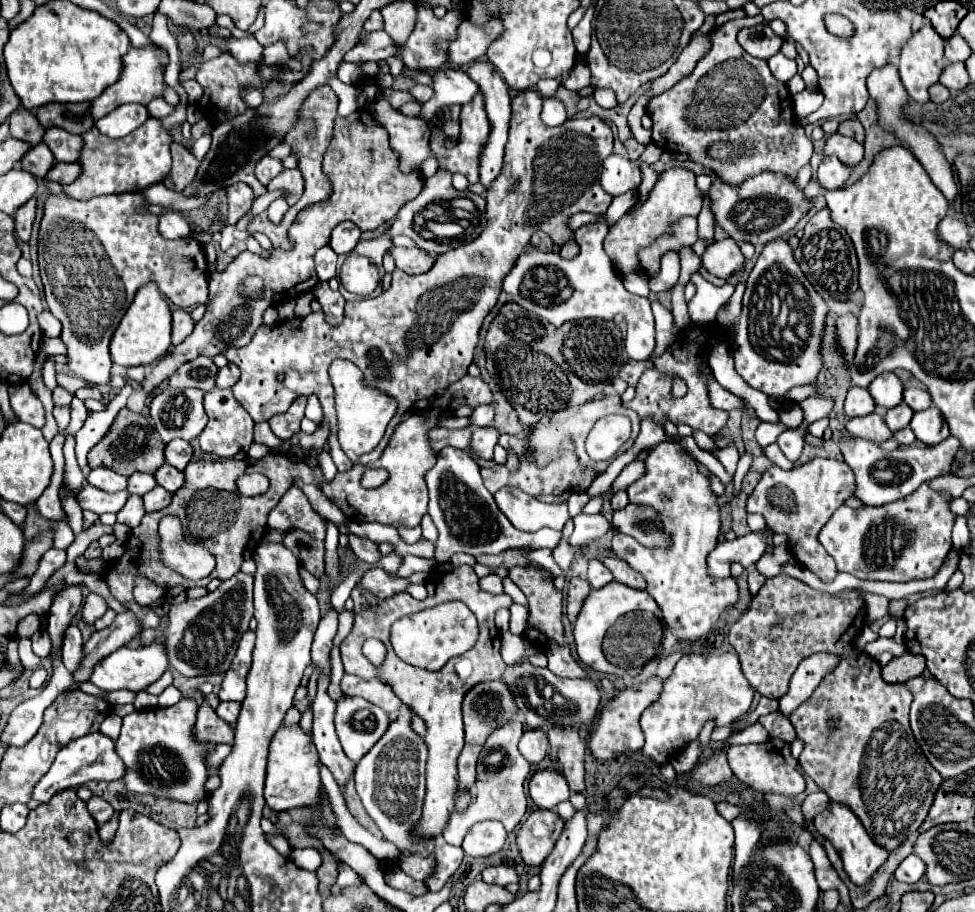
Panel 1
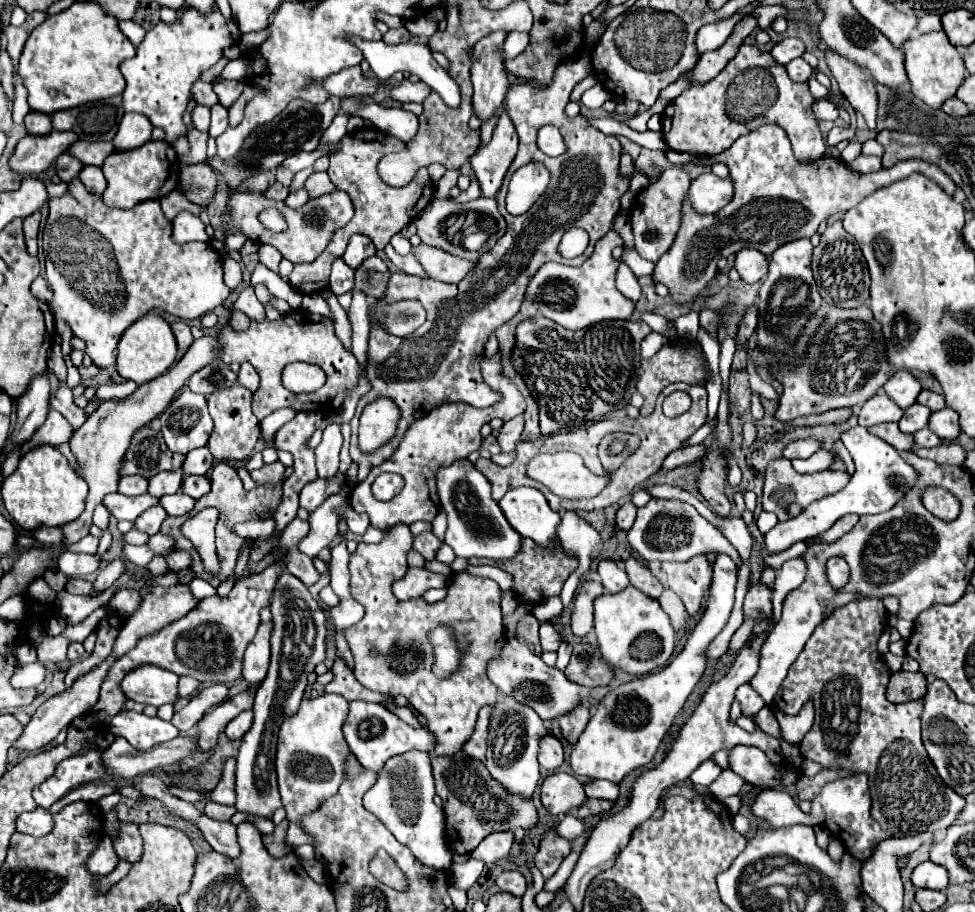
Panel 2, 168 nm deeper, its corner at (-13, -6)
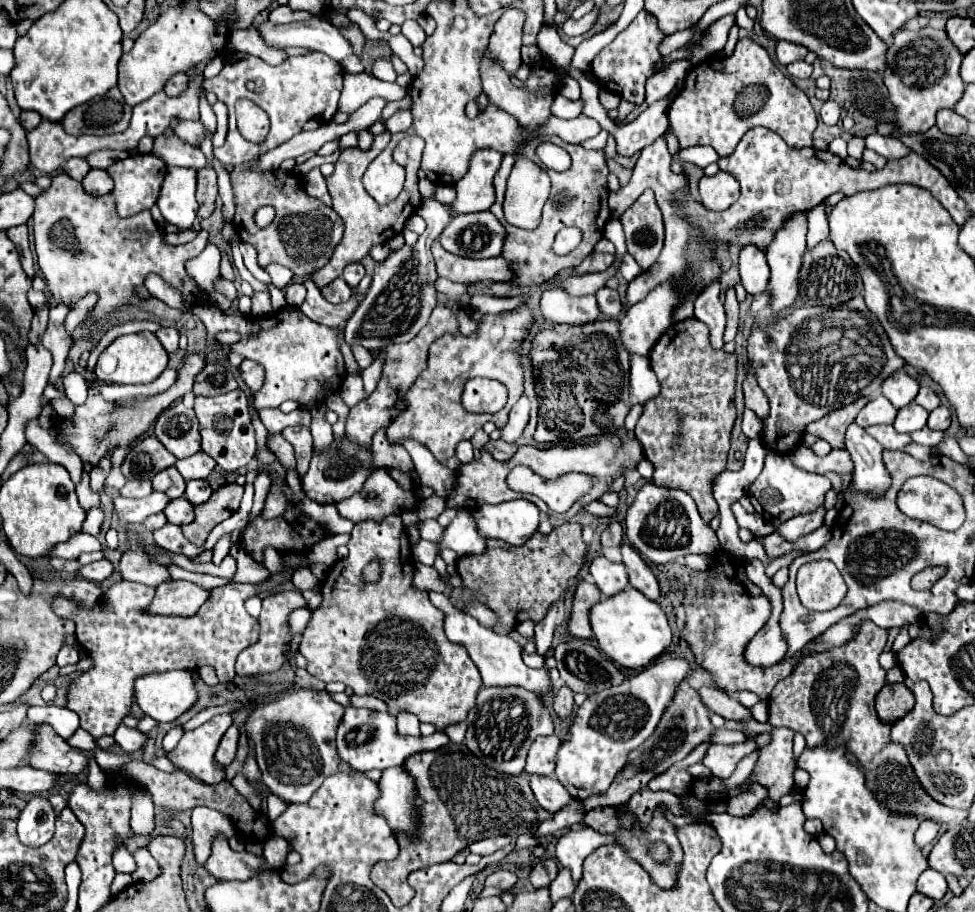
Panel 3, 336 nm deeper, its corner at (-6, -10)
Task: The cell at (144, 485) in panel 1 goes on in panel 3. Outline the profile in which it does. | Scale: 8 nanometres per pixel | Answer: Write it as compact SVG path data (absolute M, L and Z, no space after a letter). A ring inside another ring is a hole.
M169 467L153 477L153 489L165 493L167 497L183 497L185 493L185 479L177 473L175 467Z

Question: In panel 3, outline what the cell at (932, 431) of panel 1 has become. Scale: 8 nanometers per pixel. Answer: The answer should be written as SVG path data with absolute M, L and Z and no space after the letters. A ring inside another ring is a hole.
M937 407L935 411L929 413L929 421L927 421L927 427L929 429L935 429L935 431L945 431L951 423L951 411L947 407Z

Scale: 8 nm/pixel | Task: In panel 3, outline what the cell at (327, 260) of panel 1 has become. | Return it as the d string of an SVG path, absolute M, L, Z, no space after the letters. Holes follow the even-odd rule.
M337 277L329 285L325 285L321 289L321 293L329 303L341 303L341 301L349 301L351 299L353 289L343 281L343 277Z

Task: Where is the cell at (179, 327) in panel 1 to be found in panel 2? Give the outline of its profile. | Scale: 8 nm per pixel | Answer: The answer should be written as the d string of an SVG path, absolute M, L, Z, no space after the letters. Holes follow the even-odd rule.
M176 321L170 325L172 327L172 333L176 337L176 345L178 349L186 351L190 345L192 345L192 335L190 335L190 327L186 321Z

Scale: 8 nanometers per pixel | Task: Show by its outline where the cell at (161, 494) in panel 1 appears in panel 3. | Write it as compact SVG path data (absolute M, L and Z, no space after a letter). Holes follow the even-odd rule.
M185 497L171 499L163 513L165 513L167 521L173 525L185 525L185 523L193 521L193 505Z

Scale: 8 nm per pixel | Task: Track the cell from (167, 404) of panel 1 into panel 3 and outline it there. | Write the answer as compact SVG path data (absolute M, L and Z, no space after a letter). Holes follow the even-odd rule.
M183 401L173 403L157 417L153 433L177 459L191 457L201 449L199 421Z

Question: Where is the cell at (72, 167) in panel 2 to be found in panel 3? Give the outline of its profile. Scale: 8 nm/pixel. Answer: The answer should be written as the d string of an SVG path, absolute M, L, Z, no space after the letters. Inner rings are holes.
M73 157L73 159L69 159L67 163L65 163L65 167L63 167L63 173L67 173L71 179L75 179L75 181L81 181L85 175L87 175L87 171L89 171L91 167L81 159L81 157Z

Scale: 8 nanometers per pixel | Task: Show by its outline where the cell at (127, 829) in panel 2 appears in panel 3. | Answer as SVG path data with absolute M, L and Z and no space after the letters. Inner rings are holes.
M145 847L137 849L137 851L133 853L133 859L135 859L135 863L137 863L137 869L131 873L133 881L147 881L147 879L157 877L157 873L159 873L157 861L147 853Z

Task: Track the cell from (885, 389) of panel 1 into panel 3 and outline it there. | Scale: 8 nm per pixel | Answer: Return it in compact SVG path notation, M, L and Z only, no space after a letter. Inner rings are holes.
M903 369L893 373L887 381L883 381L883 395L891 401L895 409L909 405L915 399L917 391L919 391L919 383L913 377L909 377Z

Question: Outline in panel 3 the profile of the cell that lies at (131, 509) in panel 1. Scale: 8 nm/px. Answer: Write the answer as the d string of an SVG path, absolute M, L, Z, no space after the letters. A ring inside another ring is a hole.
M163 513L149 515L149 517L143 521L143 525L145 525L145 529L147 529L147 531L157 531L157 529L161 529L165 523L167 523L167 519L165 519L165 515L163 515Z

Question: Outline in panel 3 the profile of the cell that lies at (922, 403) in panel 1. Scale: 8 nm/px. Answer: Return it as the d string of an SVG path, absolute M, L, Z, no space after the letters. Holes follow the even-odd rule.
M921 387L921 389L919 389L919 393L917 393L917 397L915 397L915 403L921 405L923 409L927 409L927 411L933 411L935 407L941 405L939 397L937 397L929 387Z

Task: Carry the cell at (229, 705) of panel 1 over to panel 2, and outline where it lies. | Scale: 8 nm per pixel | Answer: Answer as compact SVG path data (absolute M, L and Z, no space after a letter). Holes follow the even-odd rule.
M242 711L238 717L234 717L228 725L226 725L226 737L228 739L242 739L244 733L252 727L252 711Z

